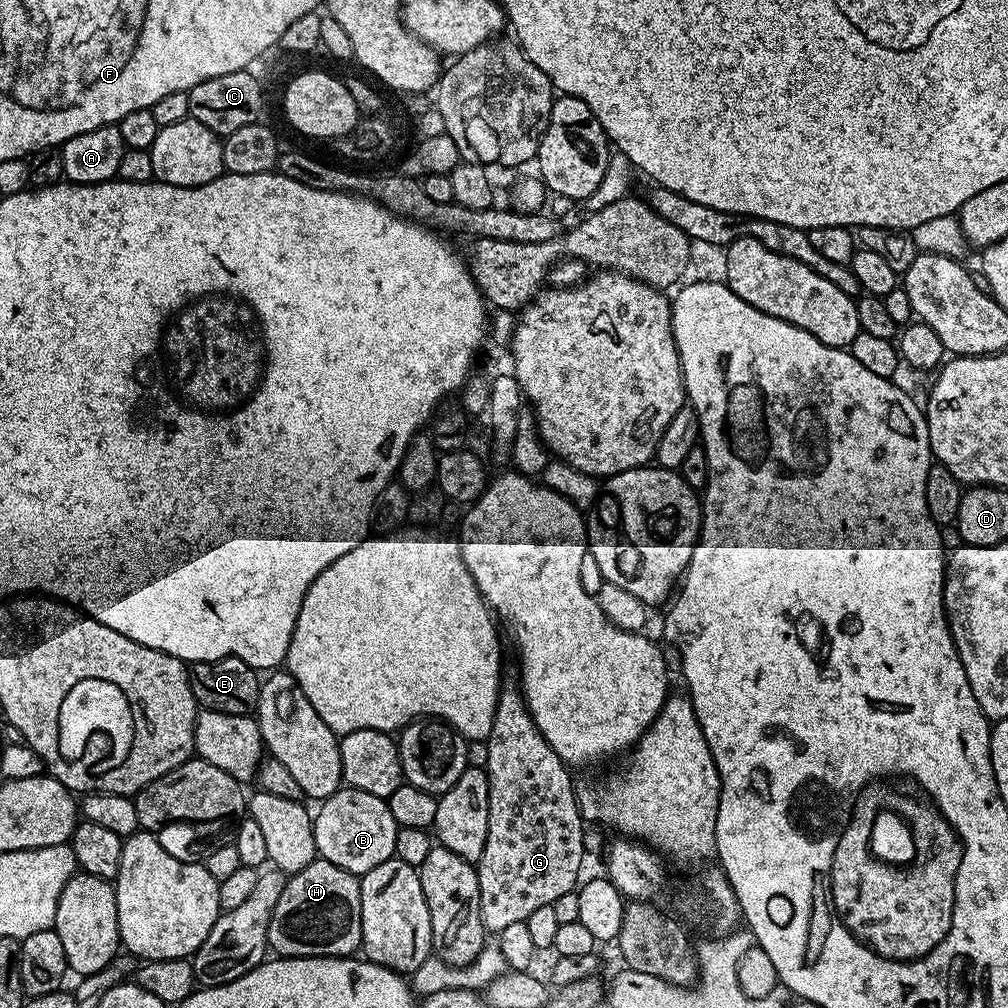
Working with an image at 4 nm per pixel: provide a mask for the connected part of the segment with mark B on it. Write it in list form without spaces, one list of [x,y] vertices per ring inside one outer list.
[[[342,786],[317,808],[312,821],[316,851],[334,866],[342,866],[342,870],[359,878],[395,857],[397,827],[387,800],[366,794],[366,790]]]

